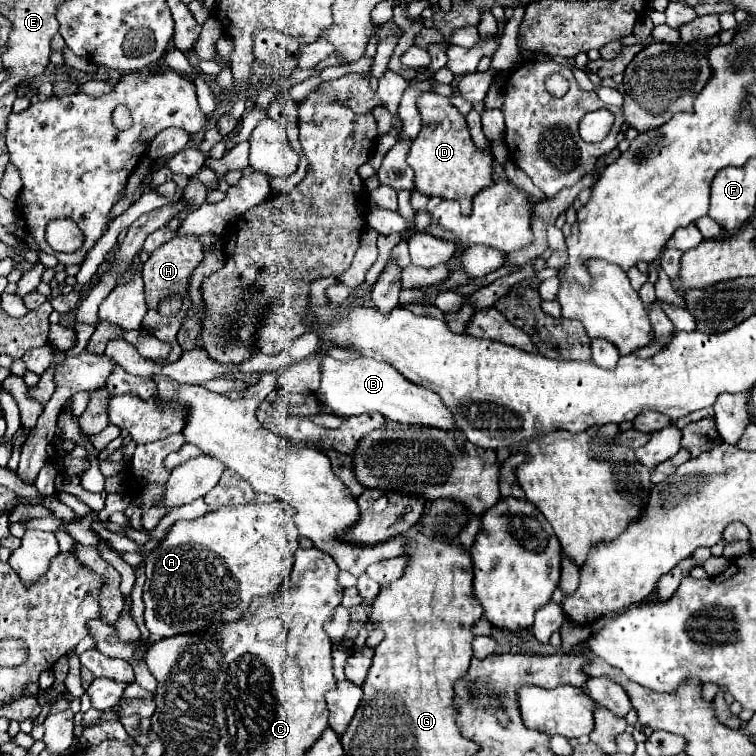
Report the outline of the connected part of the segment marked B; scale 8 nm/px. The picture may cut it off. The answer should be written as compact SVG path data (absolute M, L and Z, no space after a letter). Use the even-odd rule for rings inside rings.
M325 357L321 361L321 385L317 393L323 399L323 403L341 417L353 417L361 413L381 413L385 419L399 423L457 429L451 415L447 415L447 407L433 391L409 383L391 365L367 357L351 361L335 361L333 357Z

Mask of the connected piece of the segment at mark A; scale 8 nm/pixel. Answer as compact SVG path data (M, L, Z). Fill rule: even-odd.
M279 499L271 501L271 503L247 503L247 505L223 505L215 511L205 513L203 517L191 519L191 521L177 521L173 523L173 527L169 527L167 537L147 555L145 559L145 575L147 581L143 585L143 601L145 601L145 625L149 629L149 633L157 639L161 637L171 637L171 635L179 635L179 633L193 633L193 631L201 631L207 629L211 623L219 621L219 619L237 619L245 609L247 603L251 601L253 595L267 595L273 593L275 589L287 587L289 585L289 571L293 565L293 553L299 547L300 534L293 520L295 508Z

